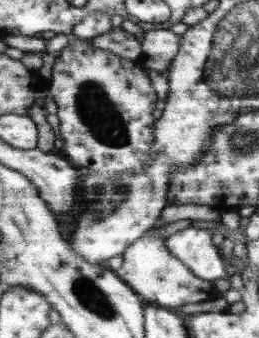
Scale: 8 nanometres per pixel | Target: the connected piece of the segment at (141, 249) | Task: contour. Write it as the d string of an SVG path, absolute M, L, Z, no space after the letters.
M151 232L145 234L124 252L123 260L123 265L116 270L117 275L120 275L120 278L146 301L157 306L171 309L191 303L201 303L220 295L213 288L212 281L201 279L187 264L168 251L167 238L163 235Z

